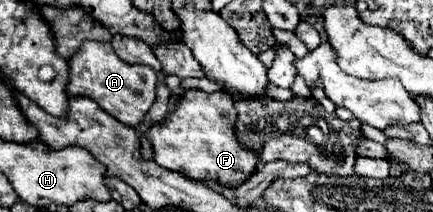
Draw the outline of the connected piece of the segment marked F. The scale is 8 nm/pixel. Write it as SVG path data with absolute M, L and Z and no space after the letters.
M186 90L182 96L182 102L178 104L176 112L170 114L168 122L156 124L150 128L150 132L146 134L152 140L154 146L154 160L168 170L180 172L182 176L194 180L194 182L210 182L216 184L220 188L226 190L236 190L238 186L242 186L254 172L258 166L258 152L256 150L246 150L234 132L236 126L236 108L234 108L234 100L228 94L222 92L214 92L214 94L206 94L202 90Z

